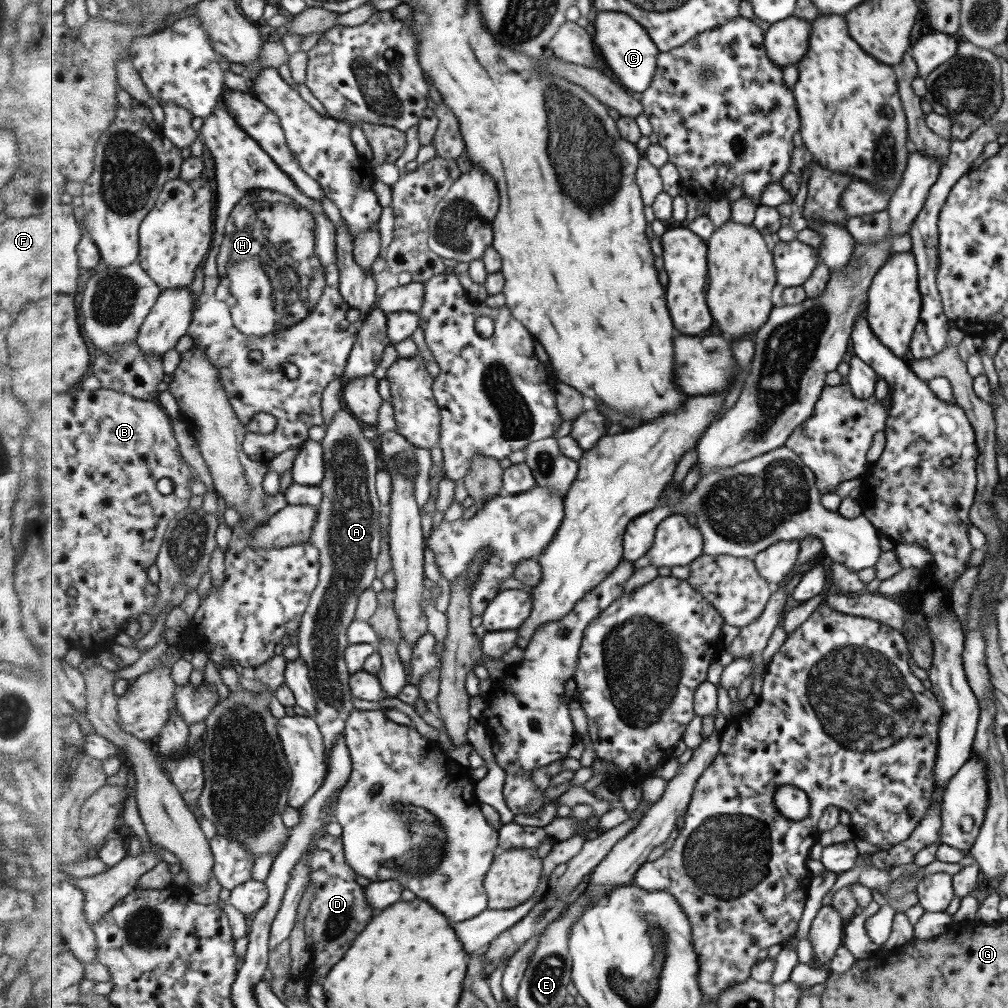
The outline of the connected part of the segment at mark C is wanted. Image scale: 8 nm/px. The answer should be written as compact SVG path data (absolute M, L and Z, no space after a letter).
M600 11L594 15L592 21L595 43L616 80L636 95L647 91L656 75L661 50L653 43L645 26L641 26L636 18L631 18L629 13L624 12Z

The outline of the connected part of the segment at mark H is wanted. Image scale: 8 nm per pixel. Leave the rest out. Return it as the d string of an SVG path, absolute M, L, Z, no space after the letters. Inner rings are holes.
M220 103L212 115L205 118L200 129L200 138L203 144L207 146L215 160L215 181L218 184L217 196L219 196L219 203L217 203L217 218L216 227L219 232L213 237L213 246L220 246L220 248L212 248L209 252L209 260L205 262L205 283L203 284L202 293L195 301L195 311L192 318L192 326L189 327L188 336L191 337L193 347L201 349L209 362L212 362L219 371L221 376L221 384L223 390L229 398L229 402L233 405L233 411L236 412L239 421L243 425L253 423L253 416L259 412L267 412L269 415L275 417L277 421L276 429L270 434L258 434L256 431L248 432L245 436L244 452L248 454L249 458L259 463L271 462L271 459L276 458L279 454L293 450L293 448L300 448L300 446L309 440L309 430L313 426L321 426L323 424L323 408L321 408L321 396L323 390L333 382L333 380L341 379L348 367L349 357L353 350L356 338L358 335L358 323L351 323L347 320L347 312L352 306L344 299L340 291L340 265L337 252L337 227L335 223L329 220L329 216L323 210L323 204L320 200L305 196L303 192L297 187L295 181L281 170L281 167L267 154L259 143L247 134L241 128L240 122L236 121L234 114ZM253 350L259 350L262 354L259 363L254 362L249 358L249 354ZM283 362L291 362L298 367L299 374L295 379L287 378L281 371L281 364Z

